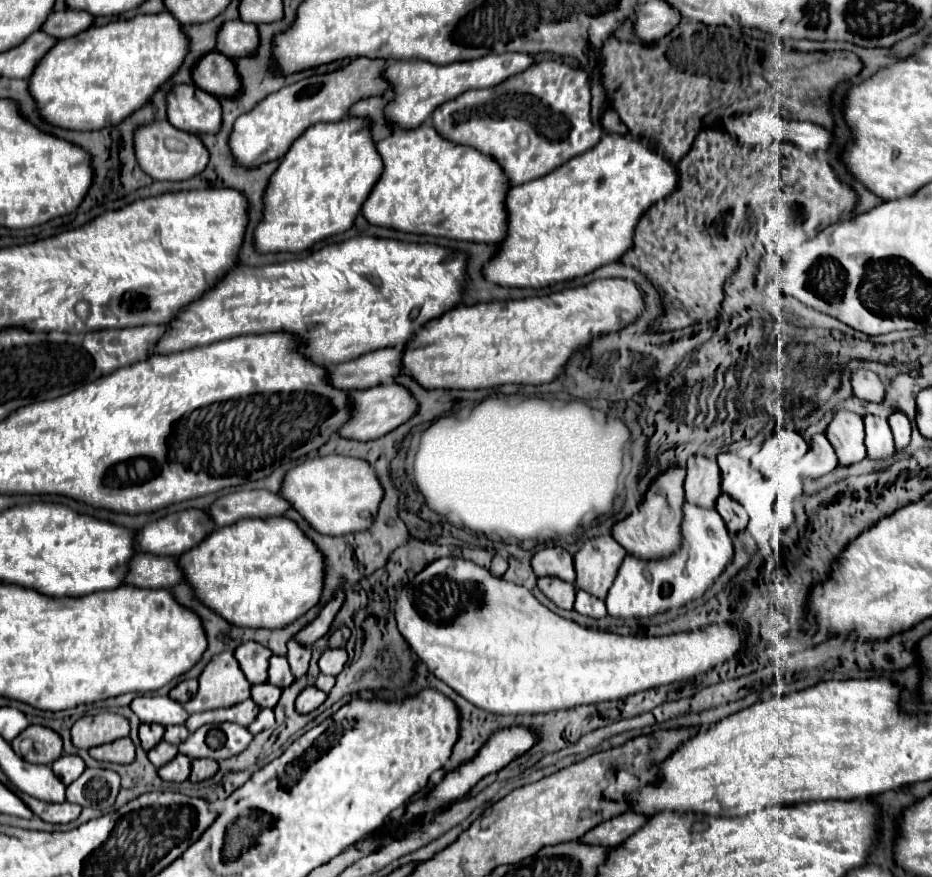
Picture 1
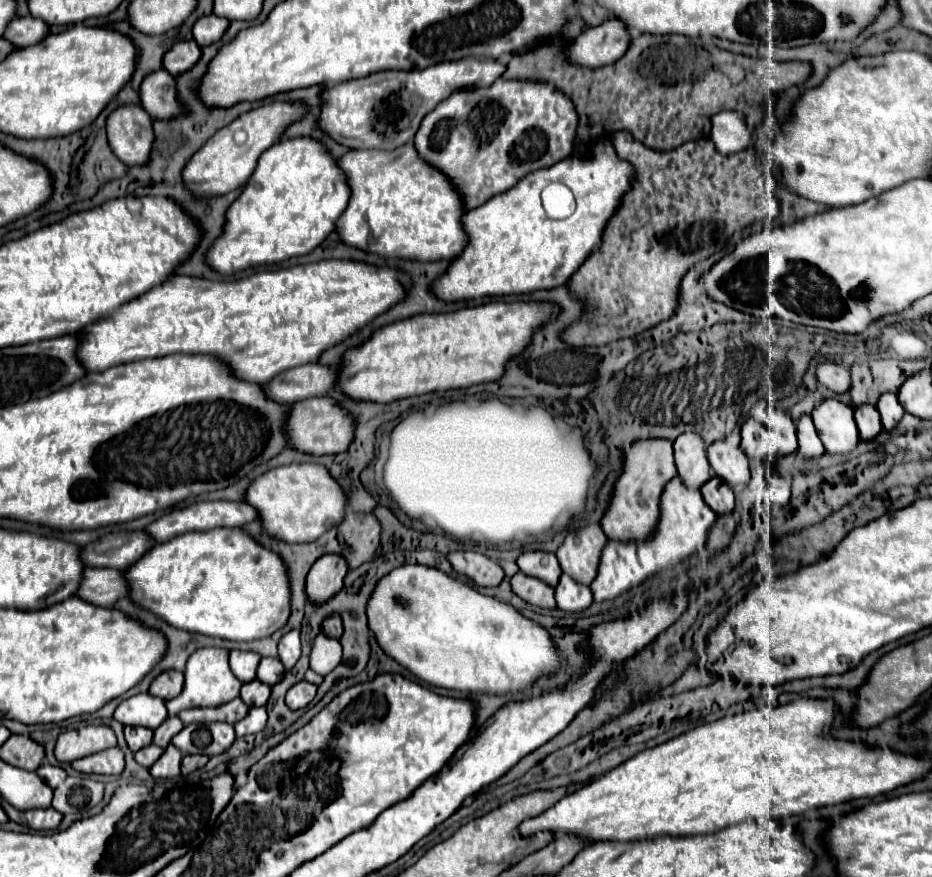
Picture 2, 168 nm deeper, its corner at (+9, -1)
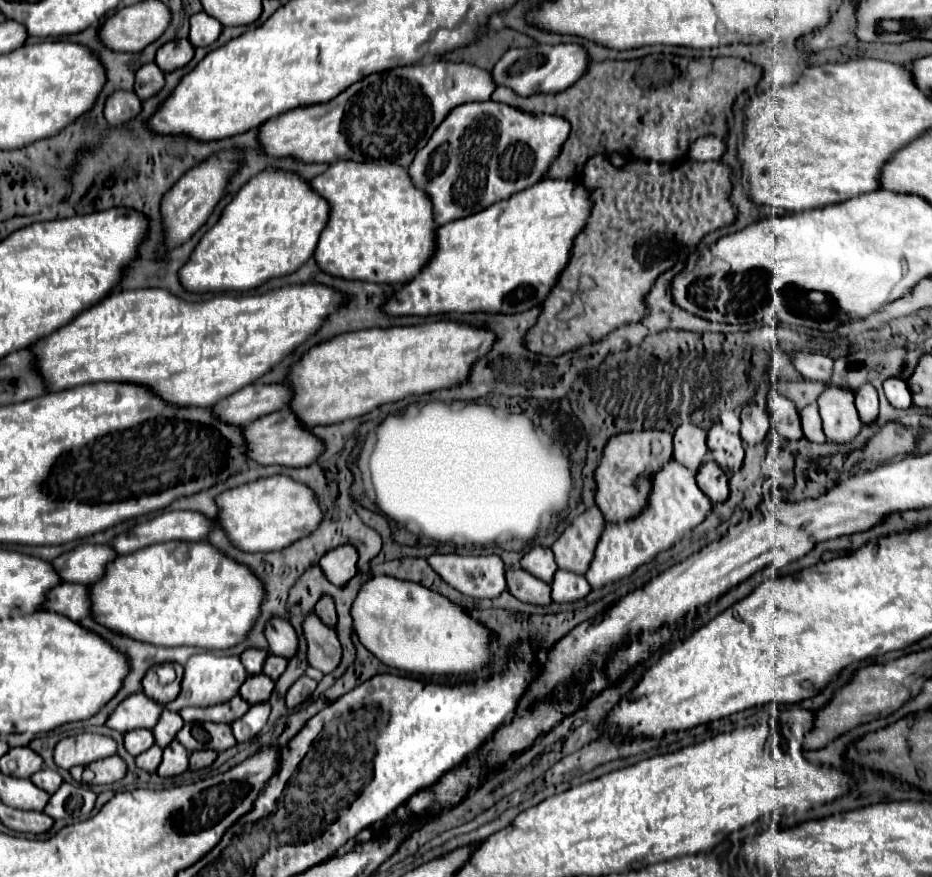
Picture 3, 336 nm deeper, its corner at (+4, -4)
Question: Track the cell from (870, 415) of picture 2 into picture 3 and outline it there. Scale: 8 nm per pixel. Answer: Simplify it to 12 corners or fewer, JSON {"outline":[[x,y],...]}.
{"outline":[[865,384],[855,392],[855,406],[863,424],[879,412],[877,390]]}

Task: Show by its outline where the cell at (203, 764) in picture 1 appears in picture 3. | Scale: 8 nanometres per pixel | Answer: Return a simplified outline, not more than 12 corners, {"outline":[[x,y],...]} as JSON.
{"outline":[[215,750],[191,752],[189,768],[211,766],[217,758]]}

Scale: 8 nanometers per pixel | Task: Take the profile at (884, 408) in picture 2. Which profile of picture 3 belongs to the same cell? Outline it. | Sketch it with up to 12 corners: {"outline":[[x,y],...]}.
{"outline":[[903,378],[885,380],[885,396],[897,410],[913,404]]}

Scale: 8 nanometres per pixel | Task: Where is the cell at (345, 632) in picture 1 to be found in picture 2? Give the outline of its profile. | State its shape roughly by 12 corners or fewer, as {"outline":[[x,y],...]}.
{"outline":[[338,615],[322,623],[322,631],[328,637],[340,639],[342,621]]}

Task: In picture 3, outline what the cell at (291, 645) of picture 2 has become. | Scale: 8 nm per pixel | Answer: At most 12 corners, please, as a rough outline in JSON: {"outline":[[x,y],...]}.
{"outline":[[285,618],[267,622],[269,652],[291,658],[297,634]]}

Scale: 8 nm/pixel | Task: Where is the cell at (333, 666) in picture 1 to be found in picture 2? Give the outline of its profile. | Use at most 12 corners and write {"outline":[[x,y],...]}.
{"outline":[[318,635],[310,653],[310,669],[328,675],[342,661],[336,639]]}

